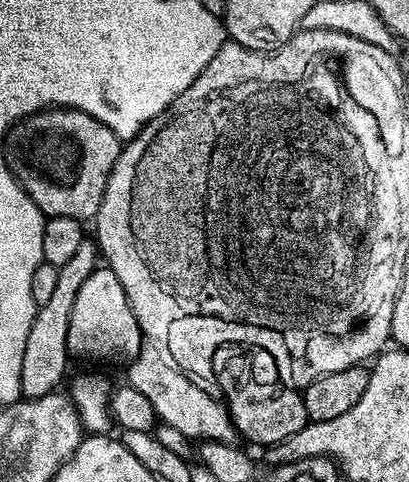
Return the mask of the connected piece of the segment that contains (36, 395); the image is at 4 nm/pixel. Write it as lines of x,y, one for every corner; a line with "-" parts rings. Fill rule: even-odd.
78,257
64,264
61,269
61,280
55,297
47,301
47,305
37,308
35,325
31,328
31,338
27,341
27,349
23,352
23,365
19,365
19,393
21,403
38,403
54,398
58,394
61,379
65,376
67,364
70,362
69,351
69,318
71,317
71,297
75,293
75,285
85,275
87,263

